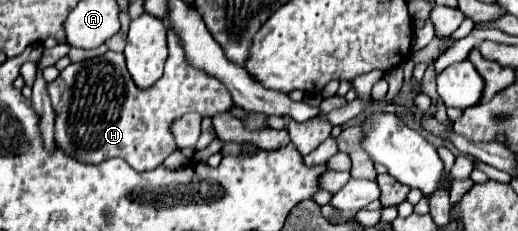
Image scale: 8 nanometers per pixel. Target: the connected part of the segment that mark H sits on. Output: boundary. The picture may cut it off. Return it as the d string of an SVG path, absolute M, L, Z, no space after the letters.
M168 29L168 49L170 49L170 55L166 61L164 75L158 79L158 83L154 83L154 87L146 91L142 91L140 87L134 87L130 73L126 71L125 57L122 53L104 53L102 57L70 63L68 69L64 69L58 75L58 79L48 83L46 87L52 101L52 109L56 113L56 123L54 123L56 147L80 163L102 163L112 157L122 157L136 171L150 171L158 167L170 153L176 151L174 135L170 131L170 123L174 119L186 113L212 117L218 111L228 111L232 105L232 97L226 91L226 87L218 79L186 65L178 37L172 35L170 29Z

